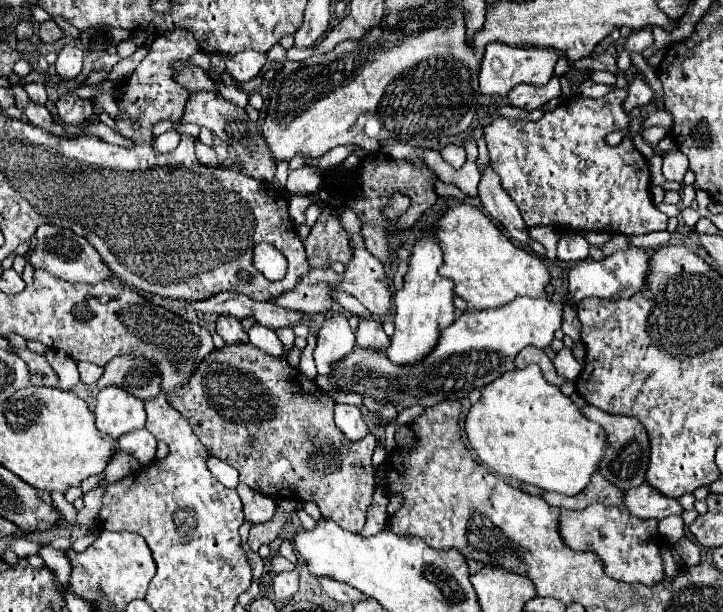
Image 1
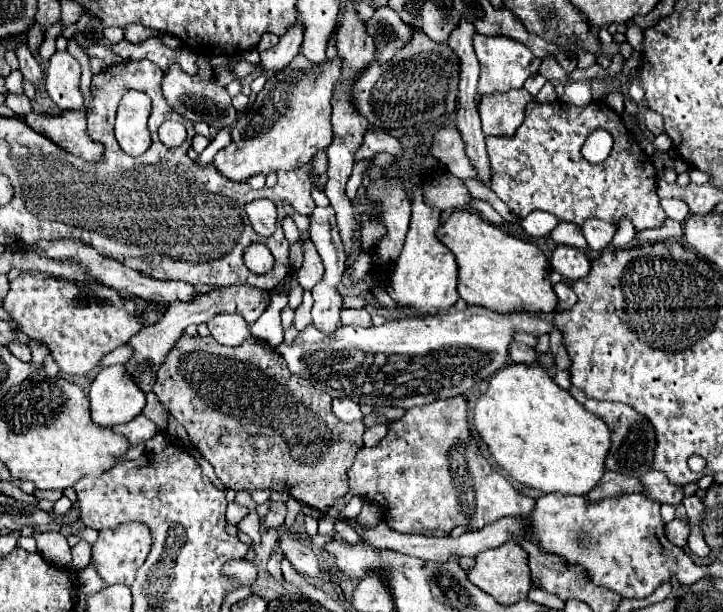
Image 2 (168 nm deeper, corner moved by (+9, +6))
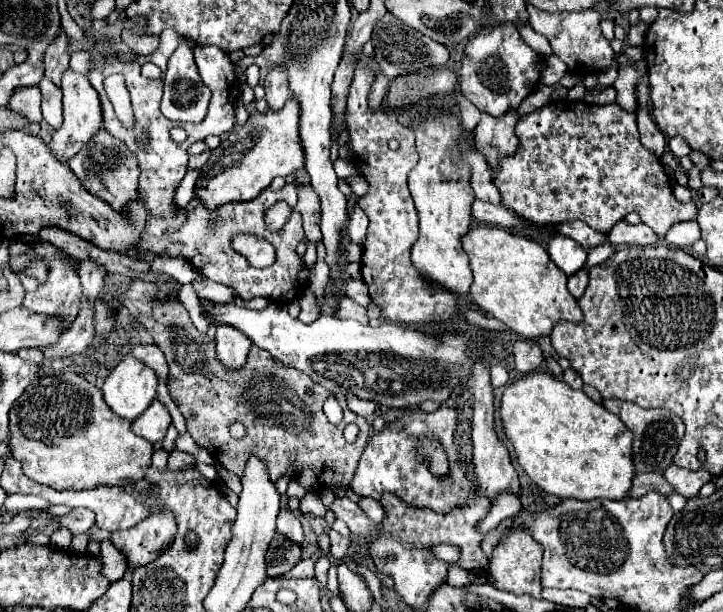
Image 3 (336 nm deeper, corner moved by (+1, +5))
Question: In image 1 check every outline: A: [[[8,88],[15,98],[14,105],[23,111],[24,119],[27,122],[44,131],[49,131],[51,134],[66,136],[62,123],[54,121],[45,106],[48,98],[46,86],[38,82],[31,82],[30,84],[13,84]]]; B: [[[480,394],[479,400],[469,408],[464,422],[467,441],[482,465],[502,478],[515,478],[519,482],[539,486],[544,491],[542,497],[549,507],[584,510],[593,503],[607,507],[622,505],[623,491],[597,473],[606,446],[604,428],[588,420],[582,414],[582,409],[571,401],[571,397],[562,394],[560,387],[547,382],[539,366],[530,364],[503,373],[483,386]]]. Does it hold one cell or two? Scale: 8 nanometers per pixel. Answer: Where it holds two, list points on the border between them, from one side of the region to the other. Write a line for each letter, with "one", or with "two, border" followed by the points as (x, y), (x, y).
A: two, border (24, 84), (23, 88), (27, 95), (33, 101), (44, 105)
B: two, border (596, 472), (590, 476), (583, 489), (575, 495), (544, 491)

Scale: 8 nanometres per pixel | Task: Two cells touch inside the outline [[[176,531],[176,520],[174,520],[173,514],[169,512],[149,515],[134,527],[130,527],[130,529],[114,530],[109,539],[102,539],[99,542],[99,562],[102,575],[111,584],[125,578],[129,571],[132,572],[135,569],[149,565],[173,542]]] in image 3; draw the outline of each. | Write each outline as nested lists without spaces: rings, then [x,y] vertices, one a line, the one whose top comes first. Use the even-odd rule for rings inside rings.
[[[169,512],[149,515],[134,527],[114,530],[109,539],[126,558],[128,571],[149,565],[173,542],[176,520]]]
[[[102,539],[99,544],[101,573],[106,577],[107,582],[110,582],[111,584],[125,578],[129,571],[126,564],[126,558],[123,557],[122,552],[119,552],[119,549],[114,548],[110,539]]]

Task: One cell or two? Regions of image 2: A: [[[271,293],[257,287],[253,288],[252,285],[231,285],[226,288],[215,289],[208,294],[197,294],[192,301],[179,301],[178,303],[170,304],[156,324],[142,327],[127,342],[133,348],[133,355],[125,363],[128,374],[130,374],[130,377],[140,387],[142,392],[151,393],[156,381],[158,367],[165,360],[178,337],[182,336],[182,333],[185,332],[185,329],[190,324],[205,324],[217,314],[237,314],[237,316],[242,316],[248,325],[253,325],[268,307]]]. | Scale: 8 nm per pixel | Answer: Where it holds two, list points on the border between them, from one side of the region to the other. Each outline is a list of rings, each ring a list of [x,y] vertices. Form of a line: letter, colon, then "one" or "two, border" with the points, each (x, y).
A: one

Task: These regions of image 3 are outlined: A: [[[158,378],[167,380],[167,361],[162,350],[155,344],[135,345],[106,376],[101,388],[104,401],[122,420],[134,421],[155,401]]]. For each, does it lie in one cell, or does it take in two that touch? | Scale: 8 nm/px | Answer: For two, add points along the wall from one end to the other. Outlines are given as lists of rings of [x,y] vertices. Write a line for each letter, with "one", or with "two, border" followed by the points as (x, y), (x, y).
A: two, border (128, 355), (138, 357), (158, 377)

